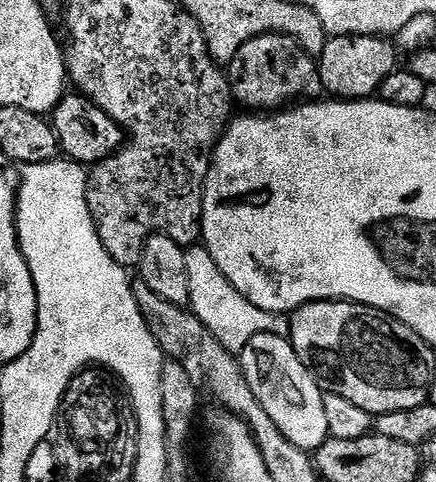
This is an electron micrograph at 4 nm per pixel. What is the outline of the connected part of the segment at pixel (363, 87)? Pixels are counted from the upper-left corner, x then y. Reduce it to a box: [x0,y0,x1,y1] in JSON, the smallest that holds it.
[317,35,399,101]

